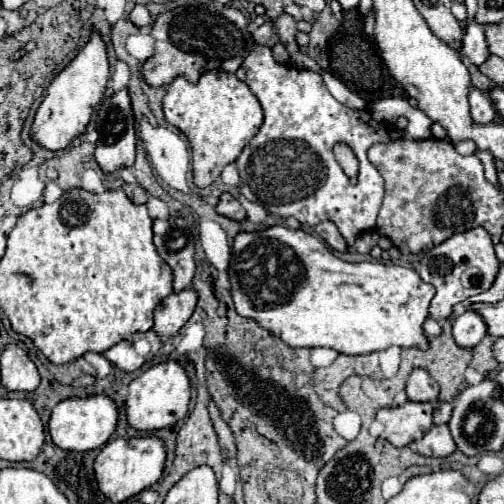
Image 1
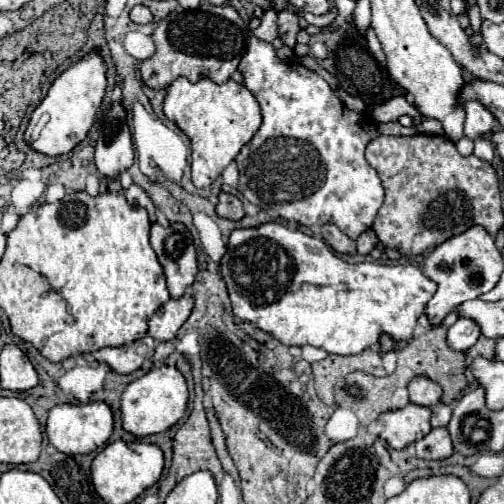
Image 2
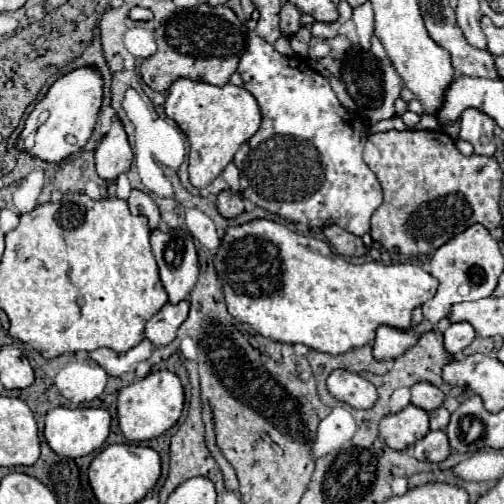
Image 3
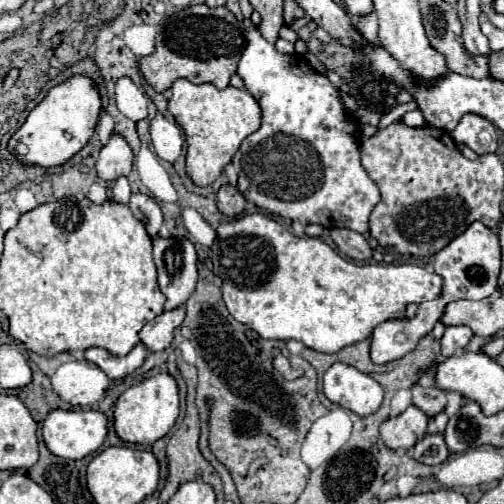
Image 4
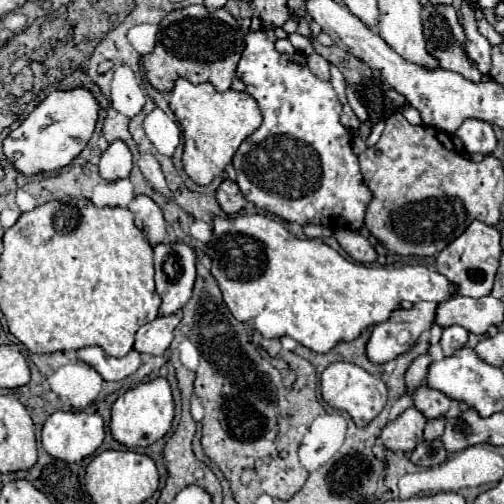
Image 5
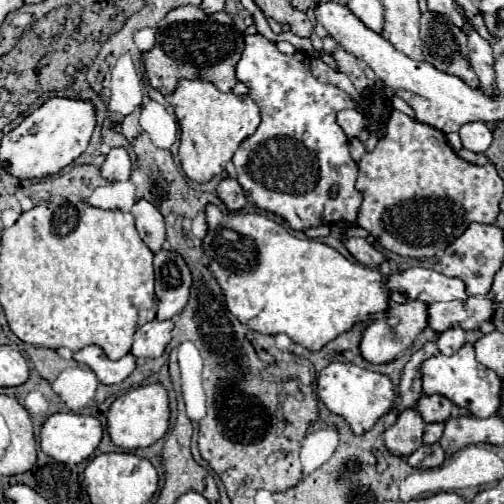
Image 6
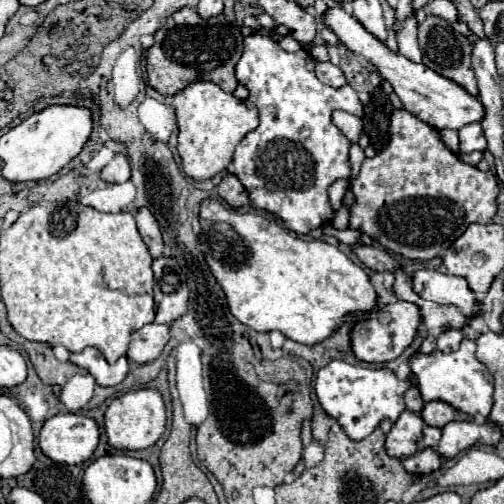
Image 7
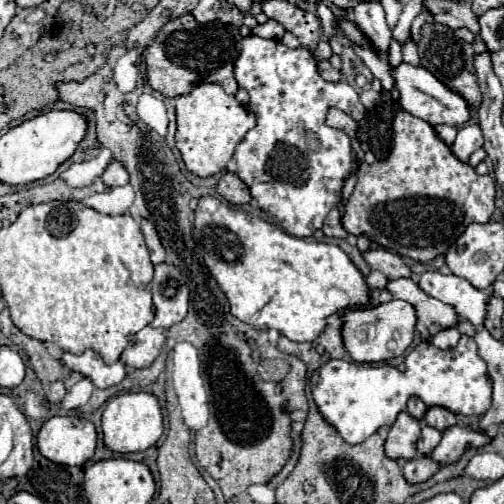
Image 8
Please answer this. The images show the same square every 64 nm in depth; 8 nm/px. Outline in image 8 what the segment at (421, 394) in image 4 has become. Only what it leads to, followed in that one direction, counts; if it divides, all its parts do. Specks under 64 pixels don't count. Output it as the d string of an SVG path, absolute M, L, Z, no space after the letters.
M436 406L436 408L428 408L424 420L426 420L428 426L444 432L446 428L450 428L450 426L456 424L456 414L452 414L452 412L446 410L446 408L438 408L438 406Z

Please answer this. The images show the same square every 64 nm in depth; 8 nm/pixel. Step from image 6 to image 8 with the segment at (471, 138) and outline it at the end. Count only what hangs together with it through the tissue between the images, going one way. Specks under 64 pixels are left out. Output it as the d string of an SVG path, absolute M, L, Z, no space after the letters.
M476 124L474 126L464 126L462 130L458 130L458 136L452 144L452 152L460 162L468 162L472 152L482 148L482 144L484 144L482 130Z

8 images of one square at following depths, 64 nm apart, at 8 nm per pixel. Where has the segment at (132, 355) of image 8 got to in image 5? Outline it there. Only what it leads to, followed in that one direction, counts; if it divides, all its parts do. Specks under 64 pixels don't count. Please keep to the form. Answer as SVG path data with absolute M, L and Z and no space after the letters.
M172 314L172 316L158 316L156 320L144 324L136 332L134 350L140 354L152 354L152 356L164 354L172 342L172 332L178 326L178 322L180 322L178 314Z

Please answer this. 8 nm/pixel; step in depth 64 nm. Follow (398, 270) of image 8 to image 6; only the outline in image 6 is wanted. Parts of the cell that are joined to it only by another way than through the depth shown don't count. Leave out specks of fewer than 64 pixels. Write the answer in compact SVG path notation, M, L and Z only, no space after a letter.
M348 238L344 244L346 244L348 252L350 252L360 264L364 264L364 266L368 266L368 268L378 268L378 266L386 260L386 256L384 256L382 252L378 252L374 246L370 246L364 238Z

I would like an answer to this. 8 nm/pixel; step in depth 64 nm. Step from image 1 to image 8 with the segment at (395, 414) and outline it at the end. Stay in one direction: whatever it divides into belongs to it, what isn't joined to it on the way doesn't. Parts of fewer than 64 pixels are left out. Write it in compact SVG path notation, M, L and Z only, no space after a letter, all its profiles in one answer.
M400 412L386 438L386 456L396 460L416 458L416 442L420 438L420 422L408 412Z

